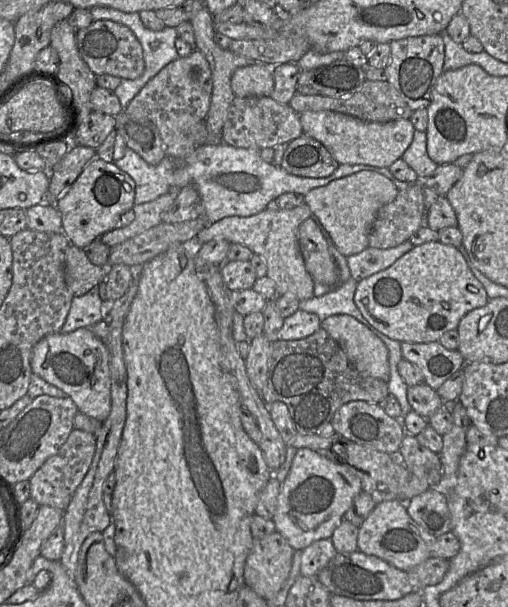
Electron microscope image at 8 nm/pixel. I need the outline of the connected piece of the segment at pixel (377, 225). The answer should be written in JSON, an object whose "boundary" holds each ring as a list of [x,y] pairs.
{"boundary":[[[418,183],[399,190],[396,198],[377,214],[369,234],[369,247],[393,248],[409,240],[421,227],[424,195]]]}

